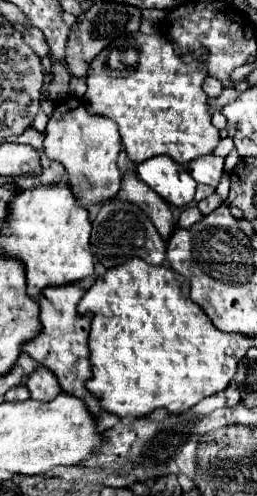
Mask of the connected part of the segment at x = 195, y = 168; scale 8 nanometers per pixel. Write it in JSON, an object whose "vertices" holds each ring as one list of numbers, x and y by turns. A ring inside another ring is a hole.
{"vertices":[[207,154,197,160,191,160,189,172,199,184,217,186,221,180,221,174,223,174,223,158,215,156,215,154]]}

